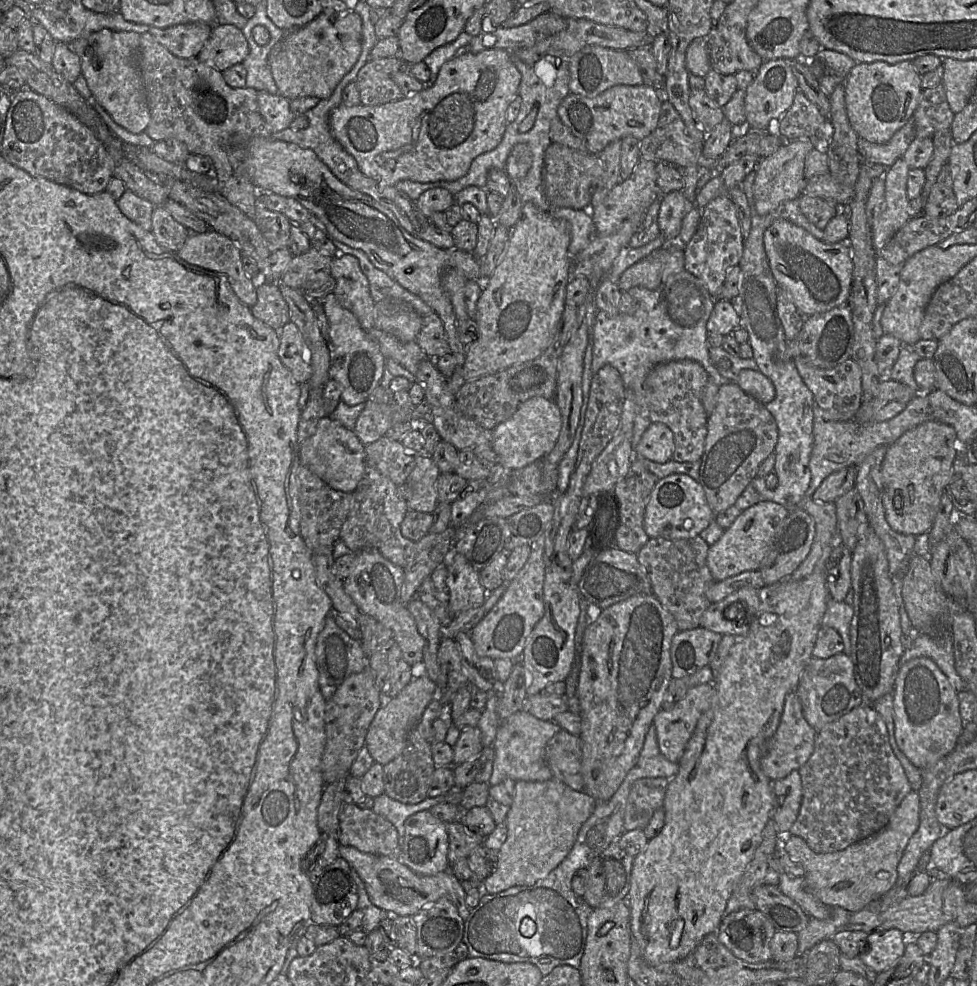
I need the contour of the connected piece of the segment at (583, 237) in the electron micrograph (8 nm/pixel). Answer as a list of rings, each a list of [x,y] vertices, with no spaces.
[[[573,208],[550,209],[548,211],[555,218],[567,220],[571,226],[571,238],[568,247],[569,255],[576,255],[584,250],[598,237],[595,224],[589,210]]]

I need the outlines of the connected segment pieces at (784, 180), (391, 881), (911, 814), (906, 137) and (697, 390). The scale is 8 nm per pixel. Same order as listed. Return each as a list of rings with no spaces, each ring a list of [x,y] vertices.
[[[799,138],[784,142],[774,153],[761,158],[753,183],[753,195],[757,213],[767,215],[787,200],[798,199],[804,193],[807,179],[805,178],[805,159],[816,147],[818,138]]]
[[[339,845],[339,855],[355,868],[364,883],[370,902],[393,916],[409,916],[441,898],[450,900],[455,908],[465,904],[465,890],[461,882],[451,873],[444,871],[434,875],[419,875],[404,865],[398,858],[364,853],[351,846]]]
[[[912,790],[902,800],[882,830],[843,850],[816,853],[802,838],[794,835],[785,835],[781,844],[791,858],[802,864],[804,884],[810,893],[826,905],[840,906],[853,913],[896,885],[897,866],[910,838],[917,831],[919,822],[920,798],[917,791]]]
[[[912,116],[886,143],[872,143],[859,137],[858,151],[863,163],[883,164],[886,167],[890,167],[904,156],[914,138],[915,125]]]
[[[689,359],[658,364],[647,374],[644,380],[643,388],[649,406],[650,419],[653,423],[664,423],[672,430],[675,444],[672,459],[677,462],[695,462],[700,460],[704,453],[708,415],[702,404],[702,395],[708,380],[709,375],[703,366]]]

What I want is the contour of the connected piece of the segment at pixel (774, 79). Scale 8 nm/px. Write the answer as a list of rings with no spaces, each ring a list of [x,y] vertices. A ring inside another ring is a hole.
[[[785,59],[764,61],[755,73],[753,81],[745,90],[746,122],[751,130],[766,130],[770,121],[778,120],[791,107],[795,93],[799,90],[798,81],[791,66]]]

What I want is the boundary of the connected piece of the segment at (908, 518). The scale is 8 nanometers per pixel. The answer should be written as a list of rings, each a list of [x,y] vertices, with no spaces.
[[[926,421],[906,431],[887,447],[881,467],[883,505],[885,518],[894,531],[916,537],[928,534],[931,530],[941,497],[952,476],[953,463],[958,455],[957,445],[957,434],[952,426],[937,421]]]

